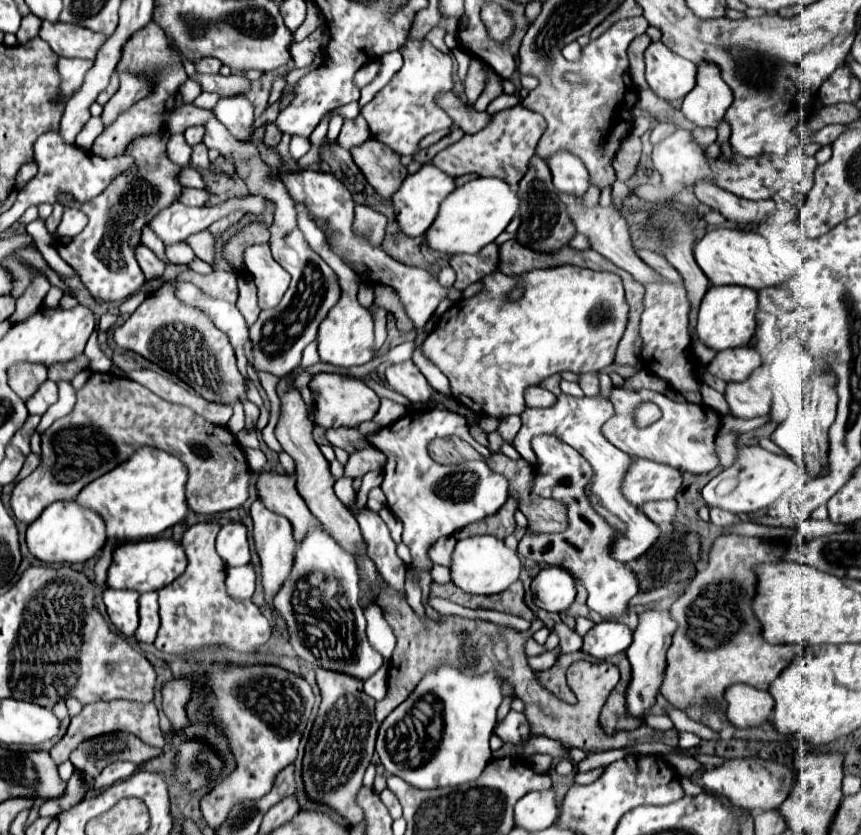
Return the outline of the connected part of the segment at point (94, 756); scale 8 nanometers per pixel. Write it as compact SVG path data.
M109 733L103 737L93 737L91 741L83 741L71 753L71 763L75 769L81 769L87 777L95 779L107 765L115 761L131 761L141 765L157 755L161 755L161 749L143 745L143 741L131 733Z

